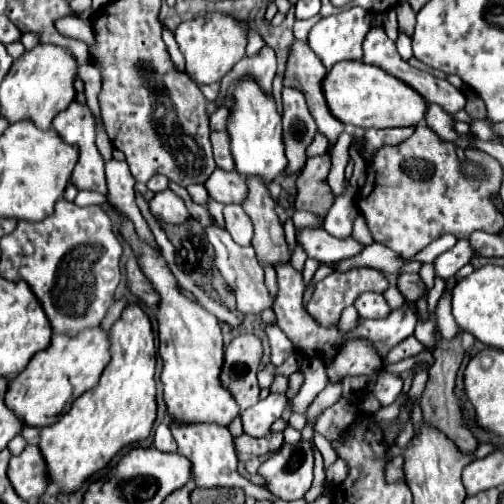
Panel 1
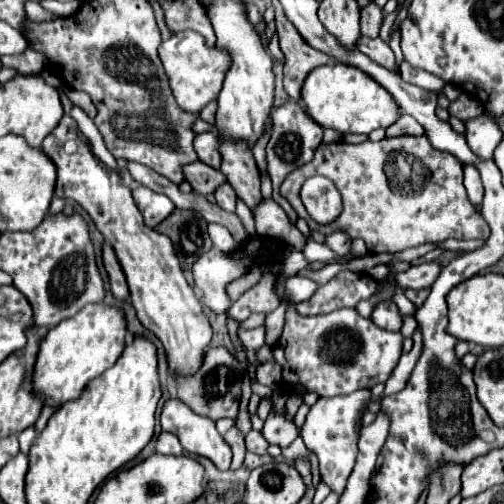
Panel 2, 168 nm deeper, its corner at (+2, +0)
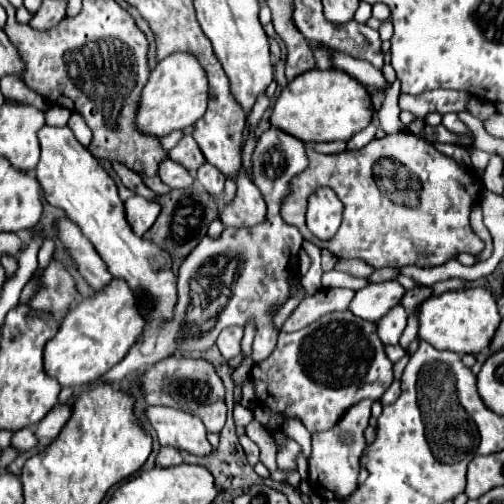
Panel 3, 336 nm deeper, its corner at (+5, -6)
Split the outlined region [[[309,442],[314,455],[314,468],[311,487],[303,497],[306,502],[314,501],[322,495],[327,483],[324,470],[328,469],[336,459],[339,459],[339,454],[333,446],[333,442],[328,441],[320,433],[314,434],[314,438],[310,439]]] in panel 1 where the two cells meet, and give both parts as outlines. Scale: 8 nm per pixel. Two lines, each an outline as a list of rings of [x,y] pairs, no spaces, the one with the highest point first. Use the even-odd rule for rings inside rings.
[[[320,433],[314,434],[313,442],[316,445],[316,448],[320,450],[325,469],[328,469],[336,459],[339,459],[339,454],[337,453],[335,446],[333,446],[333,442],[328,441],[328,439],[323,437],[323,435],[320,435]]]
[[[310,439],[309,442],[311,444],[311,448],[313,450],[314,455],[314,468],[313,468],[313,481],[311,487],[310,489],[308,489],[308,492],[303,497],[303,499],[306,502],[311,502],[318,499],[318,497],[322,495],[324,487],[327,483],[326,474],[324,472],[325,467],[323,464],[322,455],[320,454],[320,450],[316,448],[313,439]]]

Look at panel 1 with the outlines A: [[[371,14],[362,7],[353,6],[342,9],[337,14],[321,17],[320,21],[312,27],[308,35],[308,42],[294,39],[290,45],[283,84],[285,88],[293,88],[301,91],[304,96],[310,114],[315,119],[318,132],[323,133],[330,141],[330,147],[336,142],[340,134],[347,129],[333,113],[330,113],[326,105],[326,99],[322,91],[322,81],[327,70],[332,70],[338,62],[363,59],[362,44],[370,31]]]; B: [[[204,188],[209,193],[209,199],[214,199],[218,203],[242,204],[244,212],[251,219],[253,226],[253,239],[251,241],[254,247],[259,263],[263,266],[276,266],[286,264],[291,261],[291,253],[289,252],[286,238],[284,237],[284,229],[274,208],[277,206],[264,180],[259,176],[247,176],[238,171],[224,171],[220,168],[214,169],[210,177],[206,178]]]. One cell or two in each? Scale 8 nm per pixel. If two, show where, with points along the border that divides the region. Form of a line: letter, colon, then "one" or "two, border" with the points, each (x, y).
A: two, border (308, 42), (309, 48), (327, 69)
B: two, border (245, 175), (244, 179), (248, 191), (241, 203)

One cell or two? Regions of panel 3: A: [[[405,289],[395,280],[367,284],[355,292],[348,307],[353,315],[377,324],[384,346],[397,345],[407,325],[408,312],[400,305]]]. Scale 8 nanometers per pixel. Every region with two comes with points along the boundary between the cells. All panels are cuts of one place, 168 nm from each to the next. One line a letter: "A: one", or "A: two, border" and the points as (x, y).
A: two, border (399, 304), (396, 304), (377, 323)

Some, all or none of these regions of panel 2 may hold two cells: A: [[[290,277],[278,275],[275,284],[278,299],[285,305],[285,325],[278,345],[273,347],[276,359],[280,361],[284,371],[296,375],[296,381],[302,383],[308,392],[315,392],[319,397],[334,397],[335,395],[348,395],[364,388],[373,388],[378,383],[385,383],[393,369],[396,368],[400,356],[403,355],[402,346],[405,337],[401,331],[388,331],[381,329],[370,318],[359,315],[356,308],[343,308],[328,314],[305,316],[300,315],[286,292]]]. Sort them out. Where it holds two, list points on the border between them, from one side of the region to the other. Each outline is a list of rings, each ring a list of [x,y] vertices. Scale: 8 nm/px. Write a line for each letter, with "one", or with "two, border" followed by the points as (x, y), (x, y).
A: one

